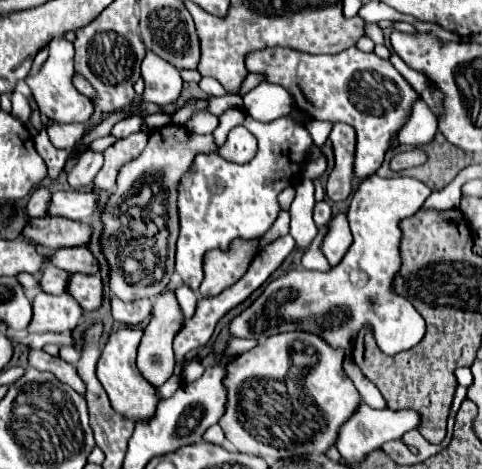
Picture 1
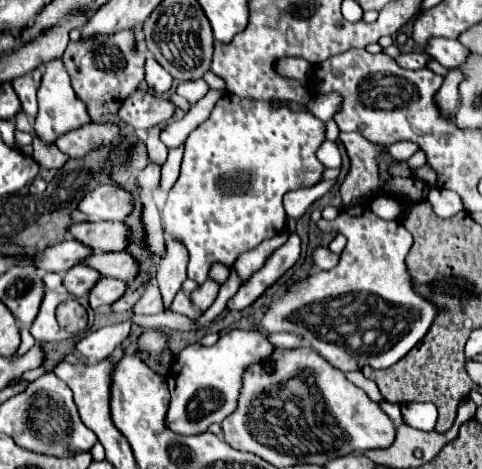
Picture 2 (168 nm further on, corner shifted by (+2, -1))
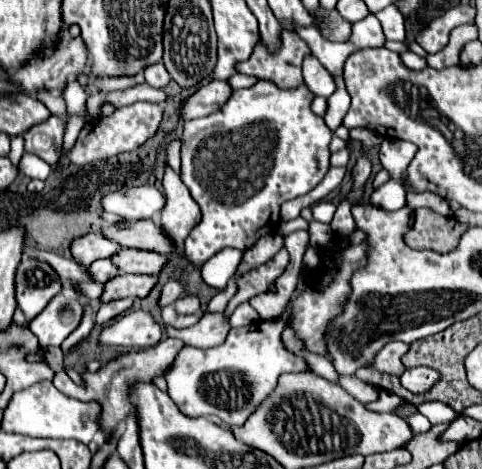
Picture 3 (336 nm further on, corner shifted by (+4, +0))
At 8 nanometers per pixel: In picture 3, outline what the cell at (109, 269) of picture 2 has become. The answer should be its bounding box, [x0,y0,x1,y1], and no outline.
[113,248,167,274]

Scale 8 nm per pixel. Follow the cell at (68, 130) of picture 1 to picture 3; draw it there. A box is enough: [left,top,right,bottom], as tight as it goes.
[67,102,163,166]

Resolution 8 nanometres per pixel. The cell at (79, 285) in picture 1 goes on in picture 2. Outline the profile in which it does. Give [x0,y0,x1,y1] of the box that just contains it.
[89,277,125,309]

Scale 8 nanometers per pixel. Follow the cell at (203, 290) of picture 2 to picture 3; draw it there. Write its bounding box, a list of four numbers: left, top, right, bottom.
[173,296,199,314]

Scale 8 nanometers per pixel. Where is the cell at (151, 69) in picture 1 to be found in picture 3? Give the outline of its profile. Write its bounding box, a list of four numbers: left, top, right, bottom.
[143,62,171,88]

